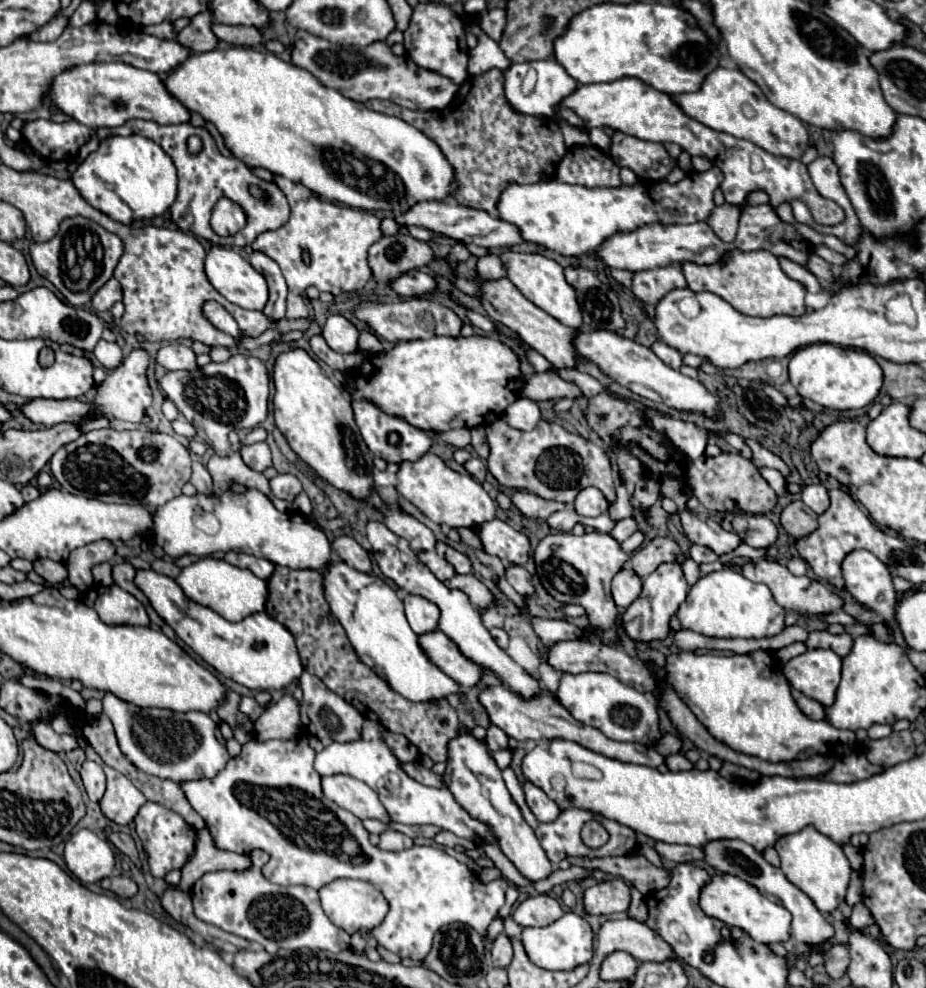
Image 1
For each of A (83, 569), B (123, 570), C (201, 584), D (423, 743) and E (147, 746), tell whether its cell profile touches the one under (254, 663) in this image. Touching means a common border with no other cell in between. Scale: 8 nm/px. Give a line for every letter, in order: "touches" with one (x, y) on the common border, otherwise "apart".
A: apart
B: touches (138, 587)
C: touches (213, 609)
D: touches (291, 635)
E: apart

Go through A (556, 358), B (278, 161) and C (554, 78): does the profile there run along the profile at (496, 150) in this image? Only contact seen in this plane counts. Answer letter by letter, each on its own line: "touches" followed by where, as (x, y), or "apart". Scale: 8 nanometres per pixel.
A: apart
B: touches (425, 135)
C: touches (513, 107)

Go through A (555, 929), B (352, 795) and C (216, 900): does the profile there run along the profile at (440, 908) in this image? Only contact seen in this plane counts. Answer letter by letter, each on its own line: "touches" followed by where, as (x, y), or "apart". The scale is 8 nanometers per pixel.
A: apart
B: touches (337, 803)
C: touches (272, 881)

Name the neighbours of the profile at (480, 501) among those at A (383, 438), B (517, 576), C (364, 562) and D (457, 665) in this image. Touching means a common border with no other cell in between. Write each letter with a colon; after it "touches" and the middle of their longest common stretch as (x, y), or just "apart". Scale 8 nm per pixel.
A: touches (416, 459)
B: apart
C: apart
D: apart

